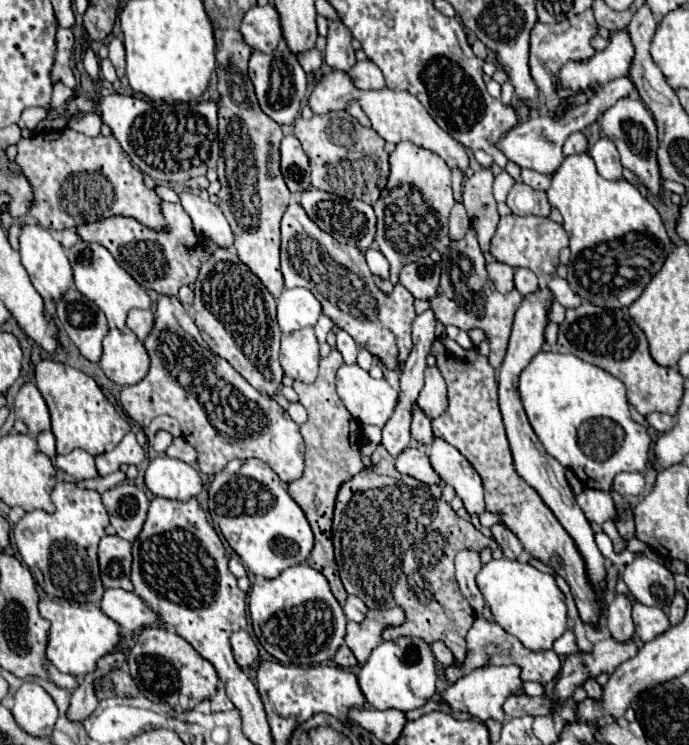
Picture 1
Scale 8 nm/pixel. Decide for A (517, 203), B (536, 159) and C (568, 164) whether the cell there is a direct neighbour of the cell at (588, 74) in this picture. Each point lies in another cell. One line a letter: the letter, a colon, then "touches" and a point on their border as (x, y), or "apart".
A: apart
B: touches (611, 80)
C: apart

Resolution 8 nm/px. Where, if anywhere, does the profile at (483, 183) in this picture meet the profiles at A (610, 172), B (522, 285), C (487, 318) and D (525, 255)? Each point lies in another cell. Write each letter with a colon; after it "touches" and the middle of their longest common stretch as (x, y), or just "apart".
A: apart
B: apart
C: touches (478, 241)
D: touches (493, 235)

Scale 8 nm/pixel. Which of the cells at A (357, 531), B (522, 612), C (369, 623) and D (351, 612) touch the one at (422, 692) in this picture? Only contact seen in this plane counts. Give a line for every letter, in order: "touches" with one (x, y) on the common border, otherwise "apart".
A: touches (408, 636)
B: apart
C: touches (370, 654)
D: apart

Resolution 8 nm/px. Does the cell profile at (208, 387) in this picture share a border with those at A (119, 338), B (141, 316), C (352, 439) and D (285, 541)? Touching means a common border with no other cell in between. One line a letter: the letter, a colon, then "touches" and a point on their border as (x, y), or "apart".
A: touches (148, 368)
B: touches (152, 326)
C: touches (304, 455)
D: touches (255, 458)

